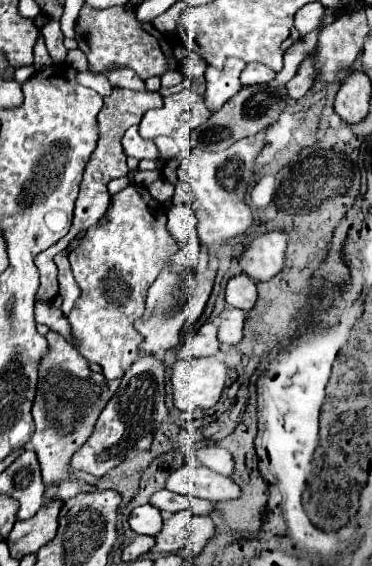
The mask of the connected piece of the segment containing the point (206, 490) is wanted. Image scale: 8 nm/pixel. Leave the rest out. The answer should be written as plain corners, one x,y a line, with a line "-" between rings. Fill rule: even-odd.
181,466
179,470
175,470
169,476
167,488
173,492
207,498
207,500
215,500
215,502
235,500
241,494
239,484
235,484
235,480
231,476
217,474
205,466
201,466
201,468

